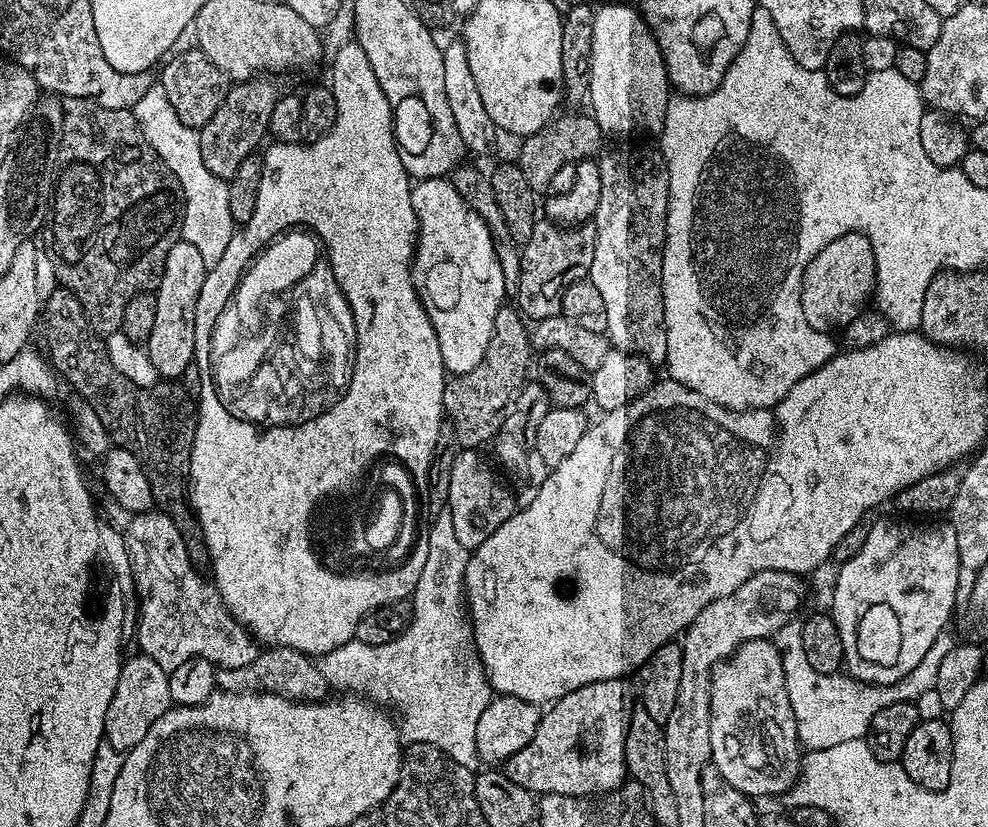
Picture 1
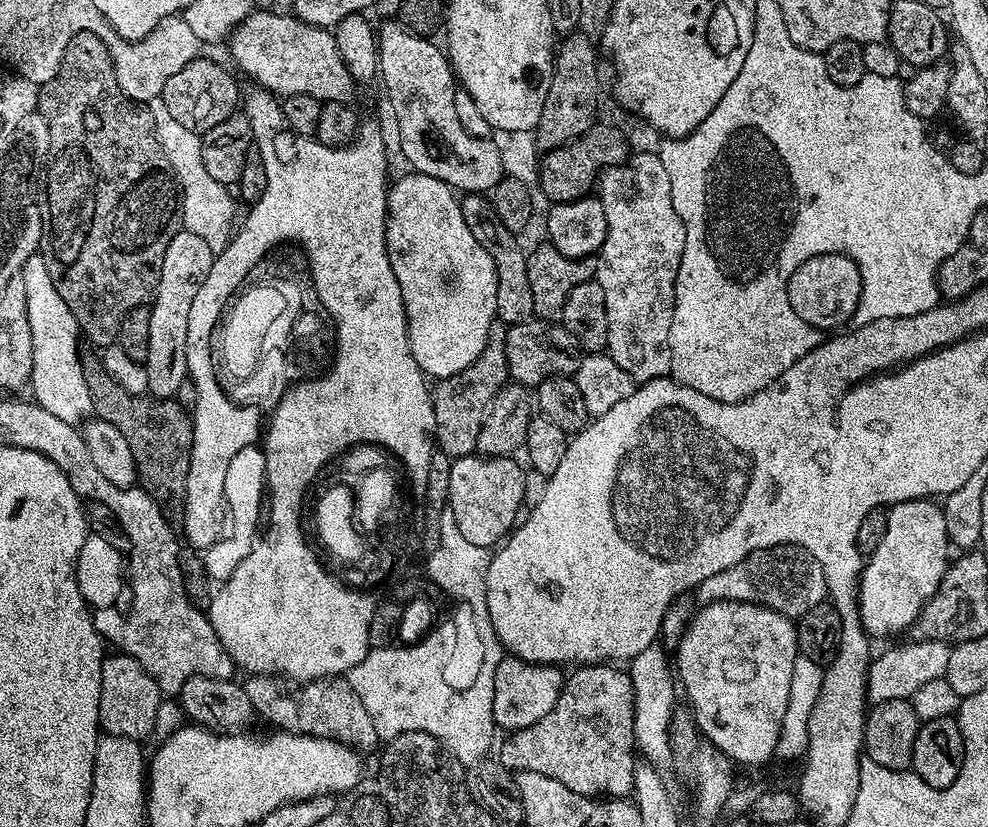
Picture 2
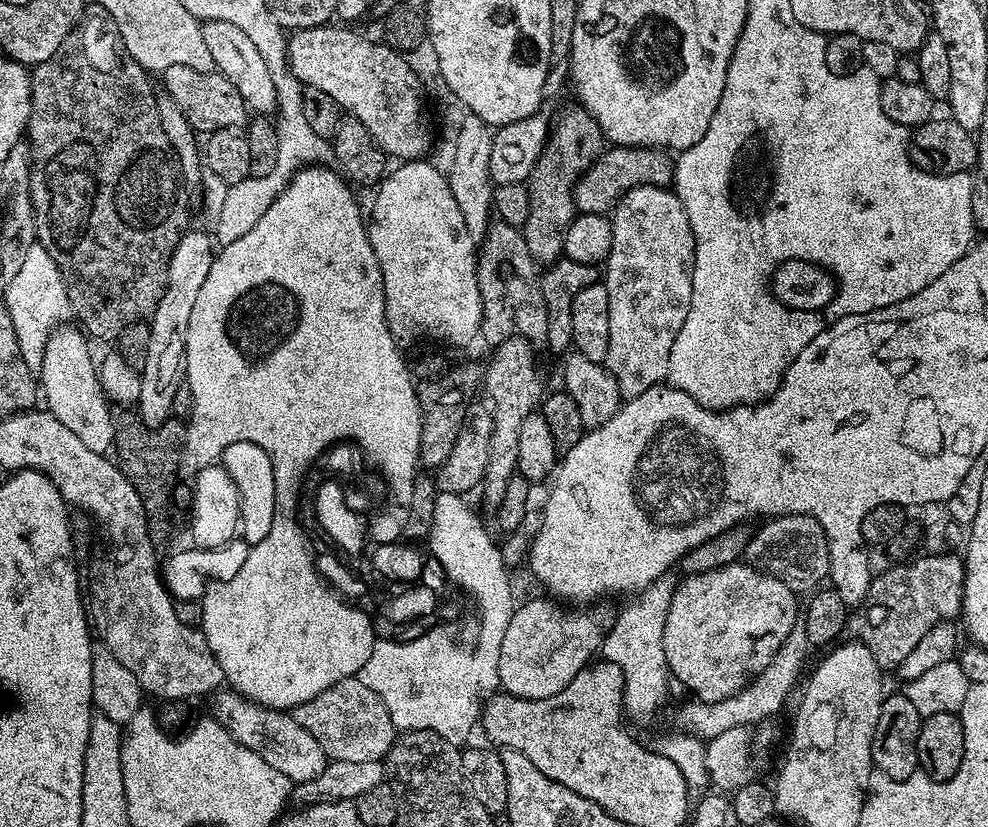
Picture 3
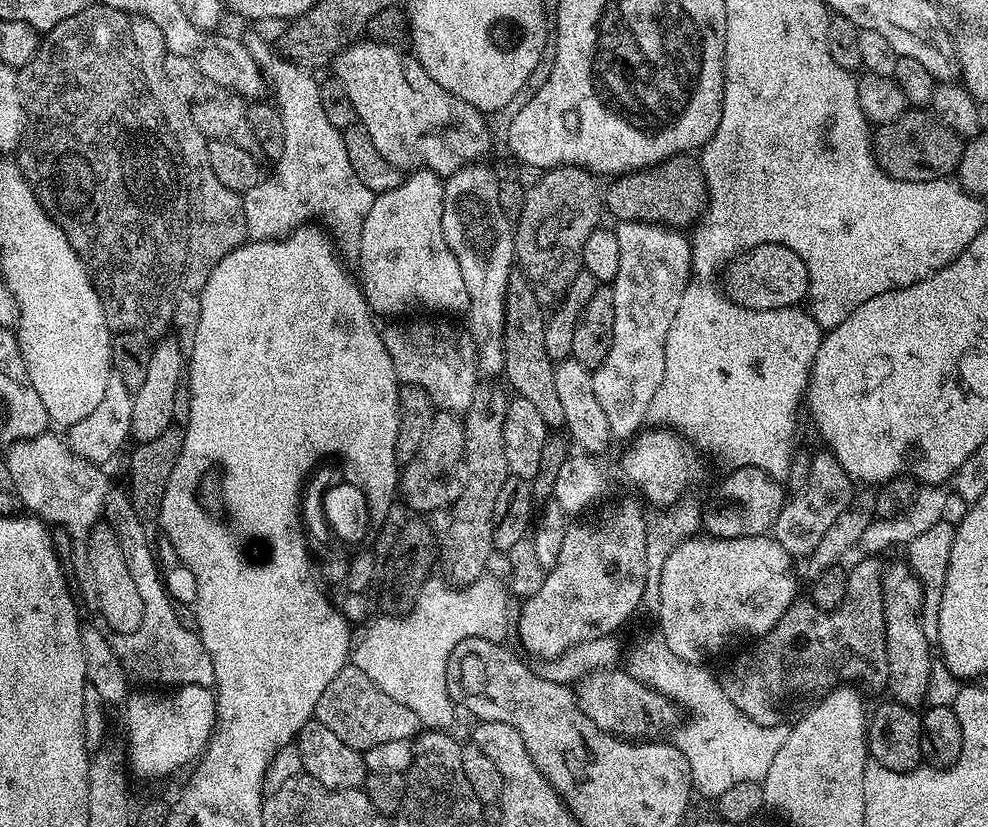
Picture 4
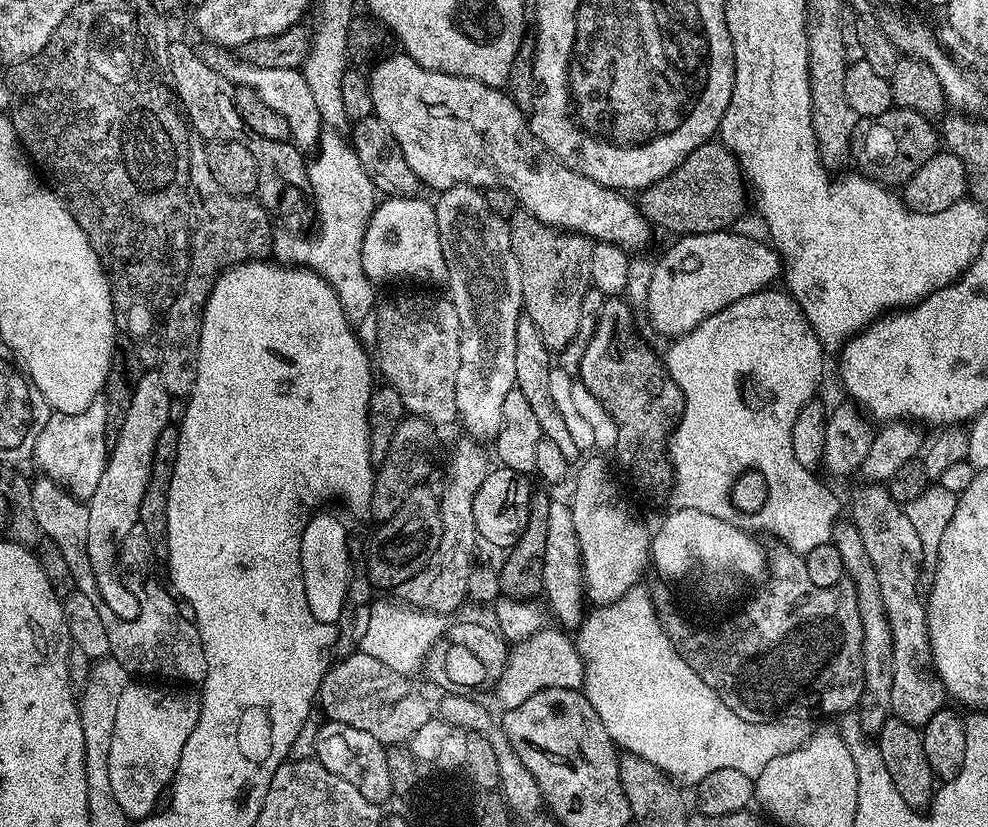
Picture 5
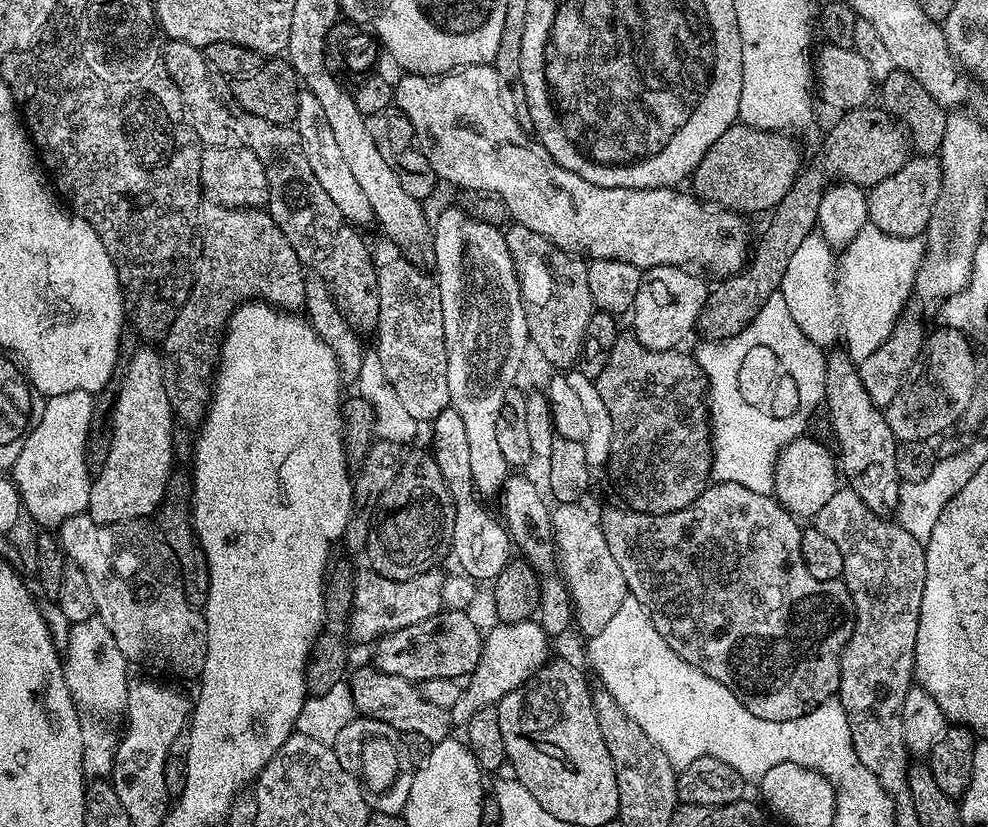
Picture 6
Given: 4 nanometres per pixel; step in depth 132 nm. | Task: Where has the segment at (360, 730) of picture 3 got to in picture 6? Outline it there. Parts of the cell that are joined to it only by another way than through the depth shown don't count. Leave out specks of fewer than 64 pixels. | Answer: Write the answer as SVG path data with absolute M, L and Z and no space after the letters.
M375 666L360 668L350 676L352 703L355 711L369 716L376 724L388 724L397 733L411 732L422 734L432 745L449 739L454 725L449 716L449 709L433 706L422 698L419 687L410 680L397 680L394 674L386 674Z

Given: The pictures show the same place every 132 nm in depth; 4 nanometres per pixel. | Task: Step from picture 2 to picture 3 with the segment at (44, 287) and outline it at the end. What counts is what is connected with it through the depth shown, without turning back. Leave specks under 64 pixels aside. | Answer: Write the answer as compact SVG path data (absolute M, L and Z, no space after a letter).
M39 241L26 250L26 257L22 260L18 272L11 279L10 286L2 293L2 304L10 314L26 366L30 366L34 374L39 373L42 358L45 356L45 346L50 336L73 315L61 272L55 265L54 258L50 257Z

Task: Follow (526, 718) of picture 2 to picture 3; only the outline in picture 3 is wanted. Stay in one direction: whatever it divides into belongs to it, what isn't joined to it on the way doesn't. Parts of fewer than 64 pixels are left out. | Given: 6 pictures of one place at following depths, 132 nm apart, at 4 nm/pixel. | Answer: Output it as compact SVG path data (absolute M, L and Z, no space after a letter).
M528 600L521 608L519 605L506 626L506 634L502 634L498 678L507 695L527 700L550 698L558 690L566 690L574 682L574 674L601 651L606 632L590 613L567 612L559 608L564 606L548 600Z

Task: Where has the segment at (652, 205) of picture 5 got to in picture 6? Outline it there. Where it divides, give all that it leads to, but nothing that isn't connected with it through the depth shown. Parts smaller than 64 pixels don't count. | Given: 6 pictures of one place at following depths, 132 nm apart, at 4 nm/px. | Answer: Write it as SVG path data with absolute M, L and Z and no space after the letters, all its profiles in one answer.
M739 122L732 124L730 130L726 130L726 134L722 134L722 138L718 138L718 142L714 142L714 146L710 146L710 150L706 150L706 158L702 158L702 162L698 162L698 166L692 171L691 191L699 199L710 204L717 204L719 208L731 209L731 211L741 214L771 213L778 206L778 202L782 202L782 198L786 198L786 190L790 190L790 186L794 186L802 168L800 148L788 136L791 135L751 128L749 124Z

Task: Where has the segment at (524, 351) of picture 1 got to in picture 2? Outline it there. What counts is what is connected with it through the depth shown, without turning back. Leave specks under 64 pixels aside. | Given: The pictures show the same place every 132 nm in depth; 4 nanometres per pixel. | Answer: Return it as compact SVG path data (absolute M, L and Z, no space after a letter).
M494 322L490 326L490 334L482 354L466 370L454 374L450 378L439 381L432 392L432 405L436 419L436 442L439 451L447 456L459 458L477 451L476 443L484 425L484 416L496 393L509 383L508 363L506 362L506 334L508 328L503 323Z

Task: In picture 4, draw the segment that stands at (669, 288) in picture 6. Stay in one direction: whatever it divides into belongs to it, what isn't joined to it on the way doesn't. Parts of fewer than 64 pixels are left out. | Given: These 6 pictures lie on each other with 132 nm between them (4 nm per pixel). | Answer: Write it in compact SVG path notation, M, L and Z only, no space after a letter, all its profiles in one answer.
M759 245L748 252L741 252L731 264L727 265L722 276L722 287L733 302L750 310L774 310L775 308L790 308L799 305L808 294L808 275L806 262L782 245Z

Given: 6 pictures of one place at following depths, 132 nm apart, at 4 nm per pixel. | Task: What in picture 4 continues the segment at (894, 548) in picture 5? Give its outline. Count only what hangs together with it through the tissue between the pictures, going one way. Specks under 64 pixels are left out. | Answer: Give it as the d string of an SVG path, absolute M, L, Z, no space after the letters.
M907 563L892 564L883 569L882 602L884 603L884 633L886 634L886 662L890 666L890 678L887 691L892 692L891 699L897 704L904 704L907 708L919 709L925 703L927 682L930 681L930 672L934 663L933 645L926 638L920 622L920 607L924 605L924 586L915 572Z

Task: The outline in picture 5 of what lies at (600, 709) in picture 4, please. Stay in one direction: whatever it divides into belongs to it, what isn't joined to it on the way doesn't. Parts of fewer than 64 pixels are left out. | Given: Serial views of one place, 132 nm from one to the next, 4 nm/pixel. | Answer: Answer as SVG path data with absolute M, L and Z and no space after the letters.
M545 628L511 647L507 664L494 685L496 696L505 711L517 709L526 702L526 698L540 693L542 689L578 690L583 687L584 663L581 654L573 639L565 631L558 630Z

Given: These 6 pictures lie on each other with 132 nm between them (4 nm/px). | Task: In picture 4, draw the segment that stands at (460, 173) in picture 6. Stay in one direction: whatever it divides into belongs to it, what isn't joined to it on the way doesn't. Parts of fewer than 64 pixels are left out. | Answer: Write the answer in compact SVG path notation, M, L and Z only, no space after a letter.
M367 38L361 39L359 42L352 44L349 48L344 49L334 61L335 79L342 82L342 86L346 88L346 94L350 96L350 102L356 111L356 119L365 130L370 134L370 138L374 142L374 146L378 146L382 158L386 158L386 162L396 165L401 170L419 170L428 168L431 172L435 172L441 178L447 178L456 172L463 164L480 162L485 159L484 155L492 148L492 136L488 133L488 124L485 113L478 111L474 106L470 106L470 102L462 102L462 98L458 98L454 94L450 94L450 90L442 90L442 86L438 86L438 82L434 82L434 78L430 78L430 74L426 74L426 70L420 65L420 61L415 55L409 54L407 51L391 48L390 46L382 46L378 42Z

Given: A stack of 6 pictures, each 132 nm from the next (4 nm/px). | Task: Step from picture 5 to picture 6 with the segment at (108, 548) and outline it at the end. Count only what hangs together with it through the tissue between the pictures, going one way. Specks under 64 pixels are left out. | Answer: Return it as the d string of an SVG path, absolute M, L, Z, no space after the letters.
M138 349L131 353L132 361L124 372L124 381L118 384L118 391L112 408L112 445L110 454L102 470L92 481L87 515L98 524L111 526L122 520L134 520L155 513L164 503L164 491L168 489L168 479L172 477L172 407L166 398L164 385L164 362L159 351Z

